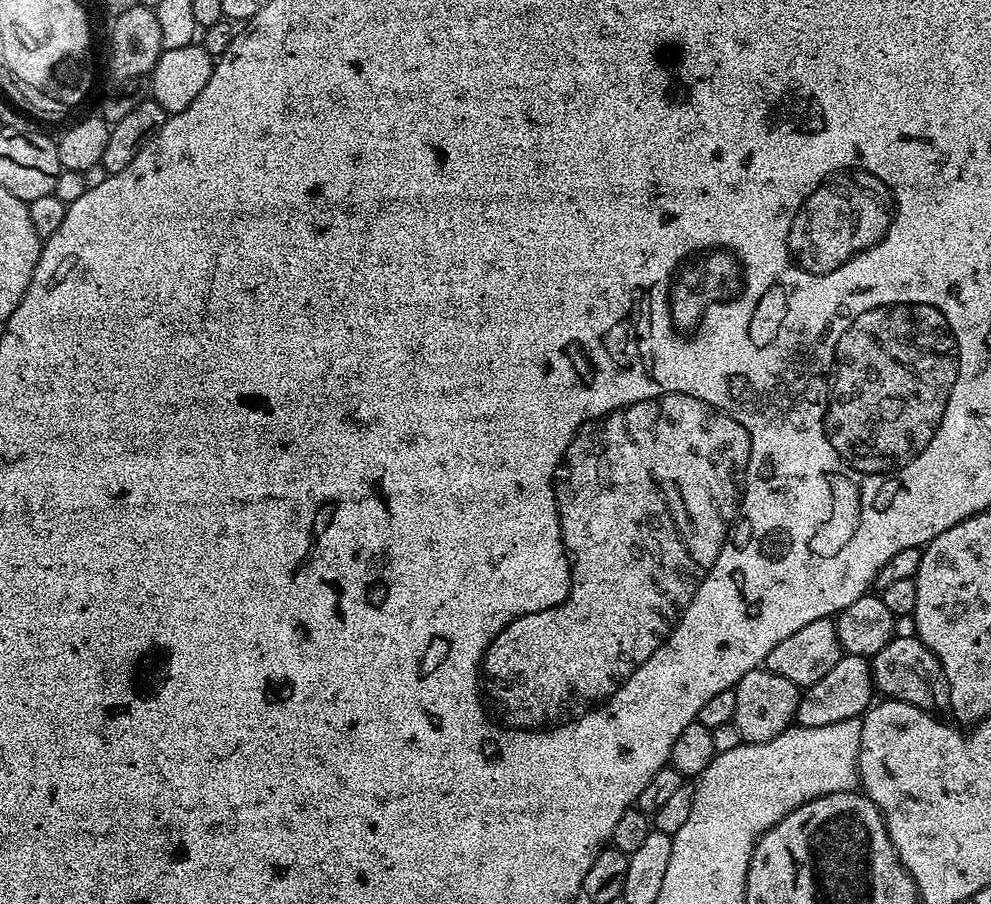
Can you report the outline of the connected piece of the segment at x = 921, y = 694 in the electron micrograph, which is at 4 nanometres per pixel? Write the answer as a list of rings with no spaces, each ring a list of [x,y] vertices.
[[[893,635],[889,644],[882,646],[882,650],[878,650],[878,654],[871,657],[870,663],[872,683],[881,697],[901,700],[910,706],[918,706],[925,710],[935,709],[935,704],[945,699],[944,667],[940,665],[935,654],[916,636]]]

